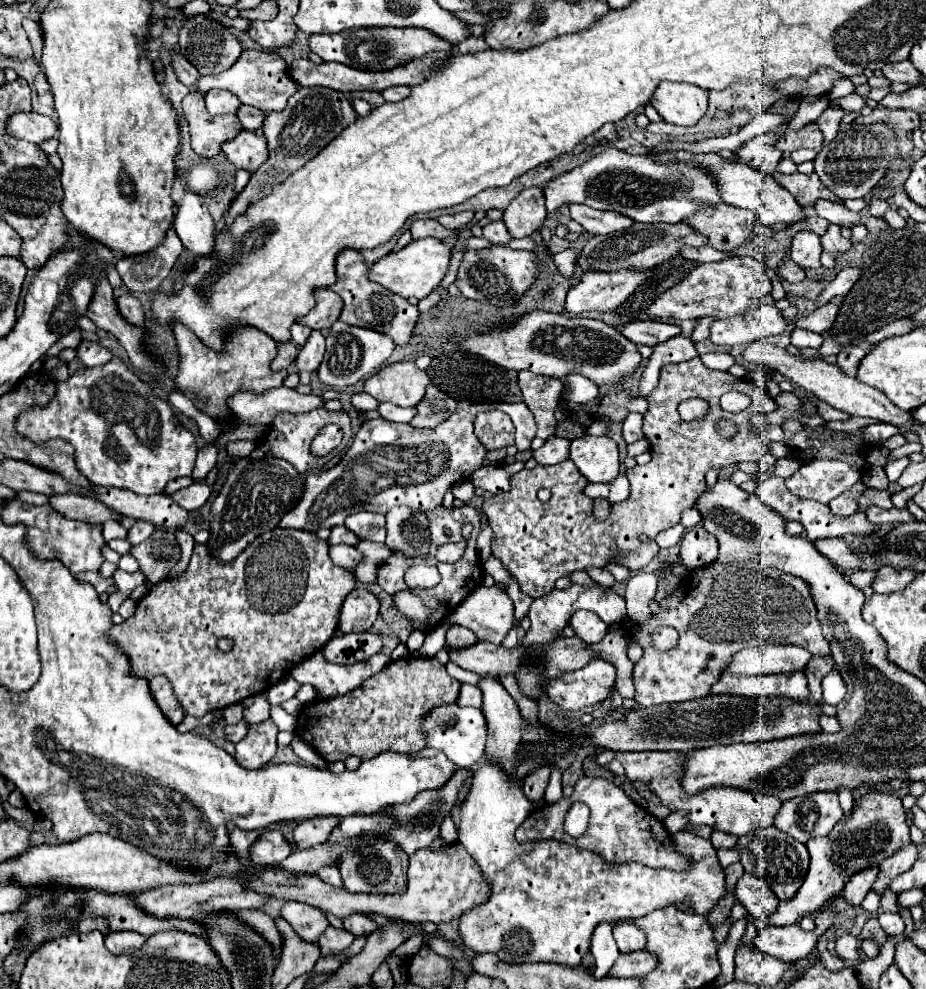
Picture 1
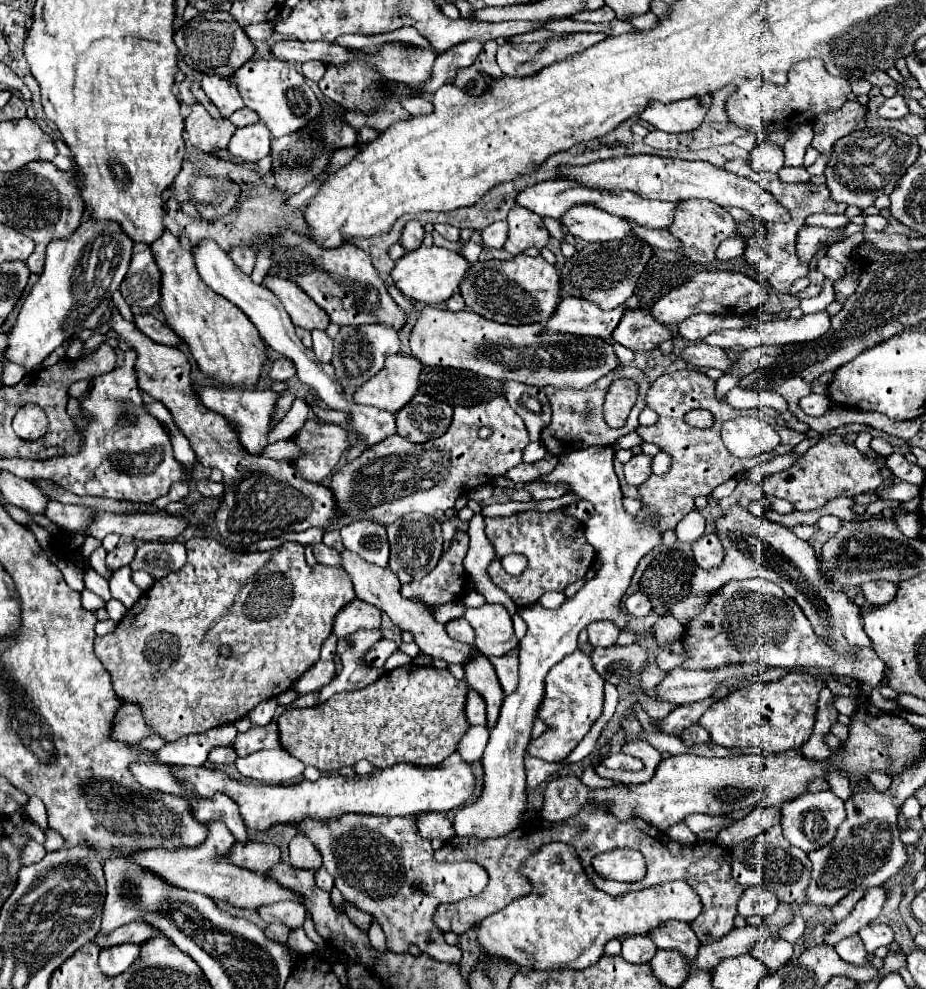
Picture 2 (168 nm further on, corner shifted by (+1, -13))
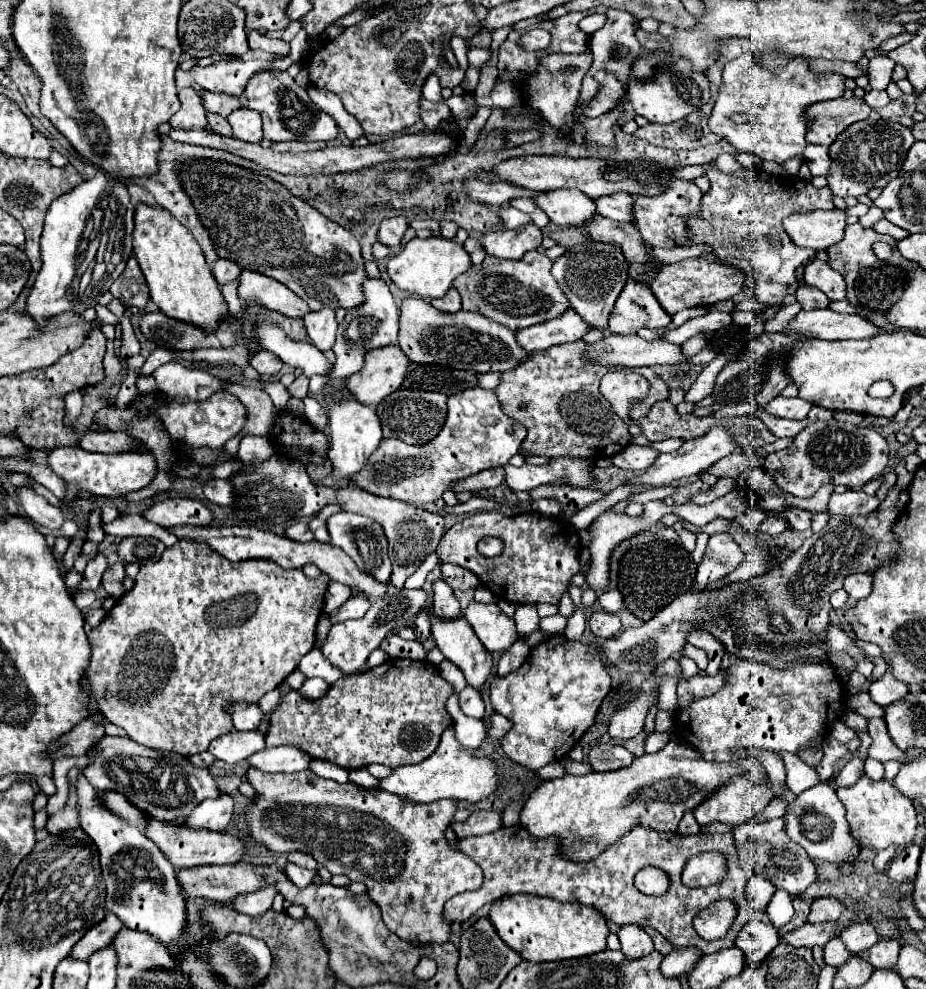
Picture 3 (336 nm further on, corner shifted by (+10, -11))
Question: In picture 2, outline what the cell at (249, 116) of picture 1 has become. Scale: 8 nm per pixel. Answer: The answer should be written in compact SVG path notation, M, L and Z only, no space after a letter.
M243 107L243 109L235 111L235 113L229 117L229 121L231 121L235 127L247 127L247 125L257 123L257 121L259 121L259 115L257 115L255 111Z

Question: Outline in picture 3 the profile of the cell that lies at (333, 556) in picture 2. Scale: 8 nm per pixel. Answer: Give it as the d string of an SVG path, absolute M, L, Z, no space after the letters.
M294 523L286 529L286 537L292 539L292 541L298 541L298 543L312 543L316 541L314 539L314 533L308 529L306 523Z

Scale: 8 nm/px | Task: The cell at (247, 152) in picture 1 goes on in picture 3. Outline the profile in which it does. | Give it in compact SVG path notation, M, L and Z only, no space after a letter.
M238 109L228 117L232 137L244 143L262 143L262 119L256 111Z

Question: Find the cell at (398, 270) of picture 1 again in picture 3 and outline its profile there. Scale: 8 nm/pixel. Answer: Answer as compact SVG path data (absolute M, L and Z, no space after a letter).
M414 237L406 243L406 247L398 255L394 255L388 261L388 275L396 287L400 287L416 297L438 299L450 289L452 281L460 273L464 273L470 265L472 265L470 255L464 251L462 245L458 245L450 239L444 239L444 237L428 237L428 239Z

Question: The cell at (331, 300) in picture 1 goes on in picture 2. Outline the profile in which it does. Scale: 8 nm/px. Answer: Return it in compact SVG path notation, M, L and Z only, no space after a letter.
M267 275L263 279L263 287L273 291L281 299L285 311L289 313L289 317L295 325L309 329L309 331L327 329L327 325L329 325L327 313L313 299L309 299L309 295L303 289L299 289L289 279Z

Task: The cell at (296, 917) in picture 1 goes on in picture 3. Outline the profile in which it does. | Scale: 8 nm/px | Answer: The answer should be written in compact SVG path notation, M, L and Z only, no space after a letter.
M266 887L262 891L256 891L256 893L250 893L250 895L242 895L242 897L234 899L232 905L234 905L234 909L238 913L244 913L244 915L250 915L250 917L260 917L272 907L274 895L276 895L276 889L274 887Z

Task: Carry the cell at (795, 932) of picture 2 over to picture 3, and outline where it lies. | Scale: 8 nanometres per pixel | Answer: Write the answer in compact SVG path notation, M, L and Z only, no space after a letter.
M776 891L764 911L766 911L766 915L768 915L770 921L772 921L772 927L774 927L774 929L782 929L784 925L790 923L792 915L794 915L792 897L786 895L786 891Z

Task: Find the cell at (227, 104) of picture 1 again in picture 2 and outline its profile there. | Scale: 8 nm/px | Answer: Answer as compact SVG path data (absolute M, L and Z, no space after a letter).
M203 75L201 87L203 87L205 95L219 107L219 111L221 111L223 117L229 117L233 111L245 107L243 99L239 97L239 91L235 89L235 85L229 79Z

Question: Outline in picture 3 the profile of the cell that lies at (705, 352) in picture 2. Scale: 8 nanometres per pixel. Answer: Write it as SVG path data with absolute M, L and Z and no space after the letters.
M608 335L604 341L588 345L588 357L602 365L624 367L652 367L652 365L678 365L686 361L680 345L664 339L644 341L638 335Z

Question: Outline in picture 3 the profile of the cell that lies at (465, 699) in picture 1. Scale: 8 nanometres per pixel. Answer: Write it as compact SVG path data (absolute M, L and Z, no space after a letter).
M466 685L466 687L460 691L458 701L460 701L460 709L462 709L464 715L474 717L474 719L484 719L484 717L486 717L482 697L480 697L478 691L474 691L474 687Z

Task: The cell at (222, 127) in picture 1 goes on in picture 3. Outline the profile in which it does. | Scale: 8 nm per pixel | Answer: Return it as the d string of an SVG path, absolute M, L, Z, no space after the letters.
M184 87L178 91L180 97L180 109L172 115L170 125L174 129L206 129L206 111L202 107L202 99L198 97L198 91Z

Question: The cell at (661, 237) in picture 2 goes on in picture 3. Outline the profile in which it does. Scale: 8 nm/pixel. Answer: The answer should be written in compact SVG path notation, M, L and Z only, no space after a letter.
M614 193L606 195L602 199L596 199L598 213L606 219L612 221L622 221L622 223L634 223L634 197L626 193Z

